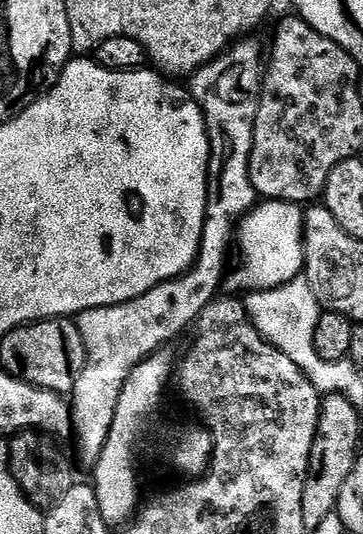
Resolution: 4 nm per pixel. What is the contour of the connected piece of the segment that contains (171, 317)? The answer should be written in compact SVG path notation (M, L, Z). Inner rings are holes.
M245 37L191 76L191 94L201 104L205 127L209 130L209 196L201 252L193 268L178 279L155 285L155 289L131 301L87 309L76 316L75 322L85 342L85 364L71 392L71 410L73 431L77 435L76 458L79 463L81 458L82 468L96 467L99 457L103 457L123 387L133 370L147 356L162 350L168 339L183 334L188 327L190 330L203 309L218 298L220 291L217 290L226 282L230 270L229 250L232 247L234 250L235 232L259 202L249 176L249 158L253 152L259 96L266 70L266 52L265 55L261 52L253 37Z

